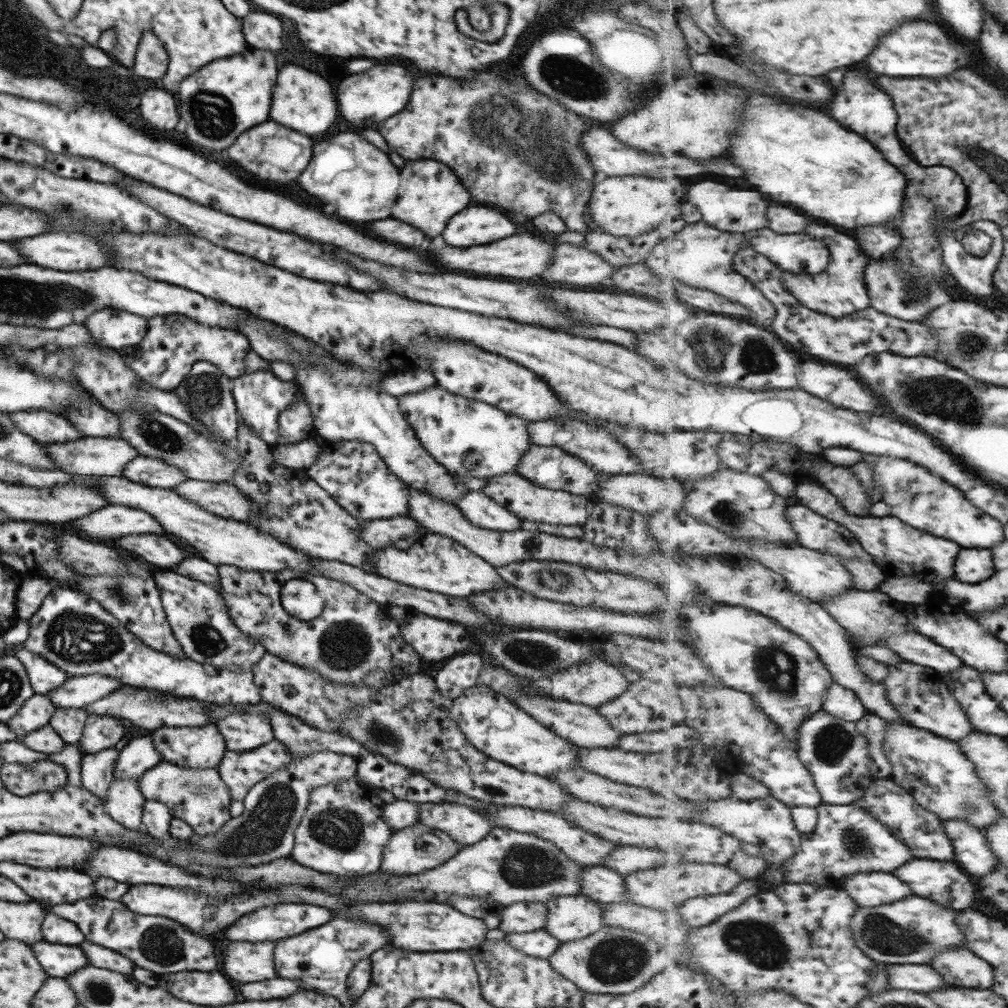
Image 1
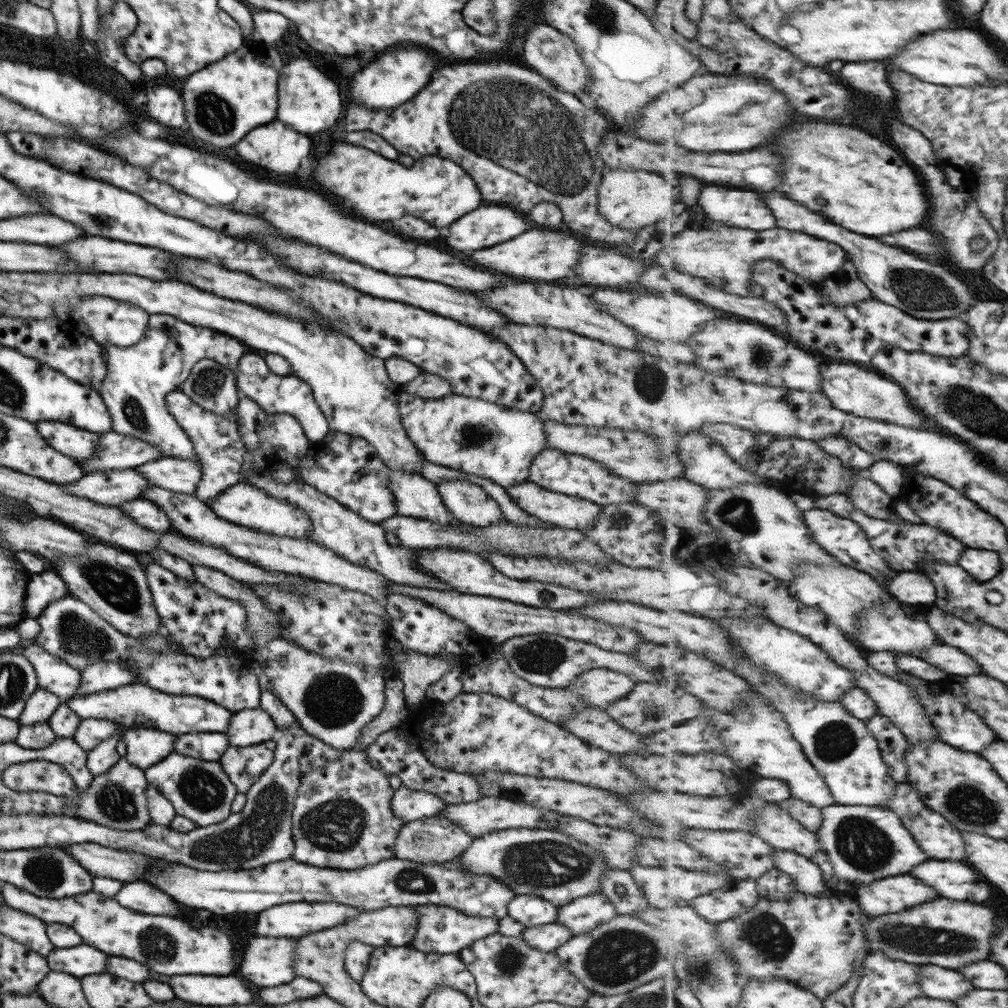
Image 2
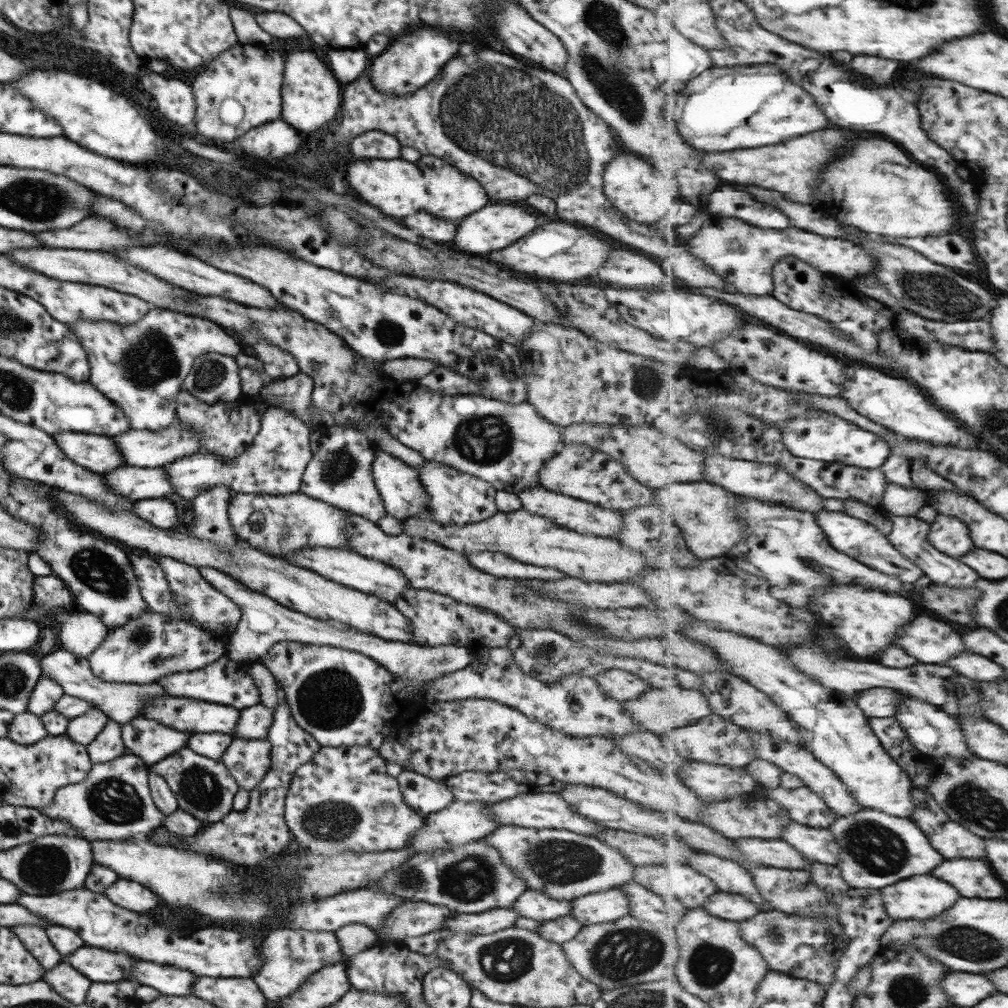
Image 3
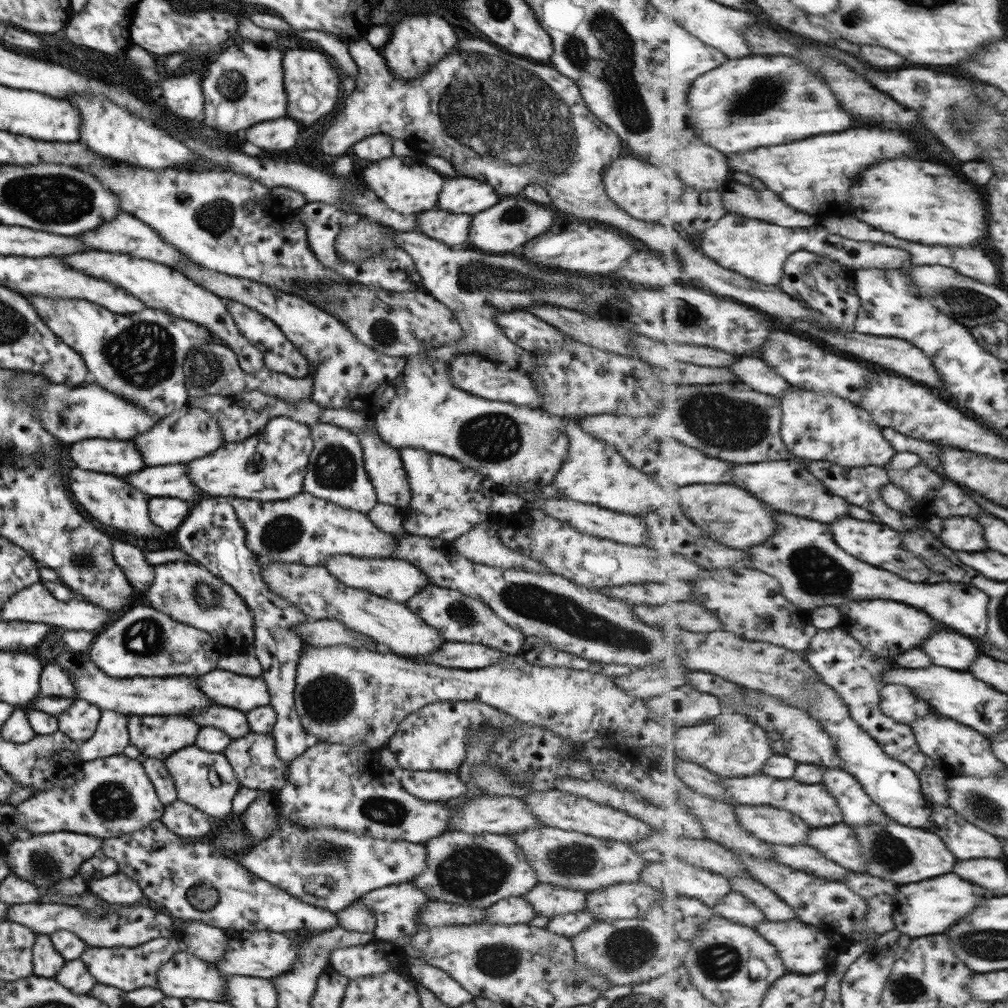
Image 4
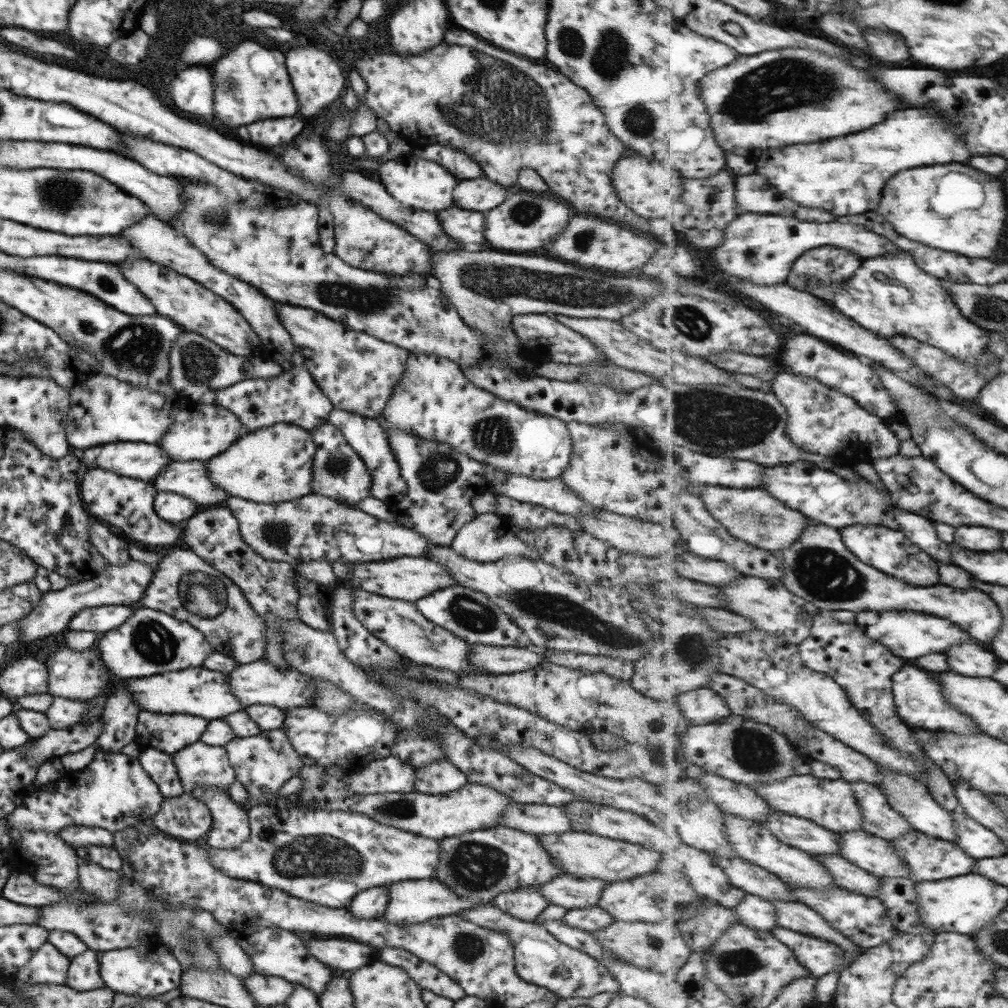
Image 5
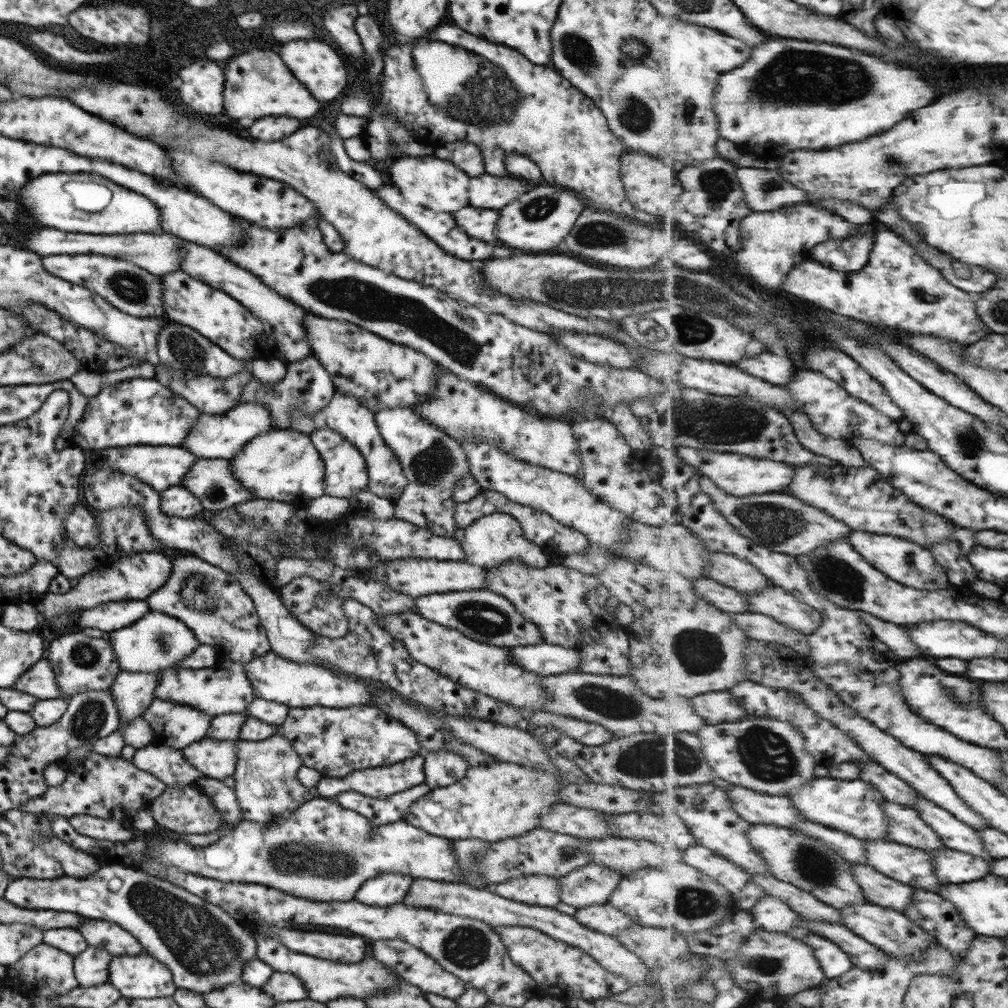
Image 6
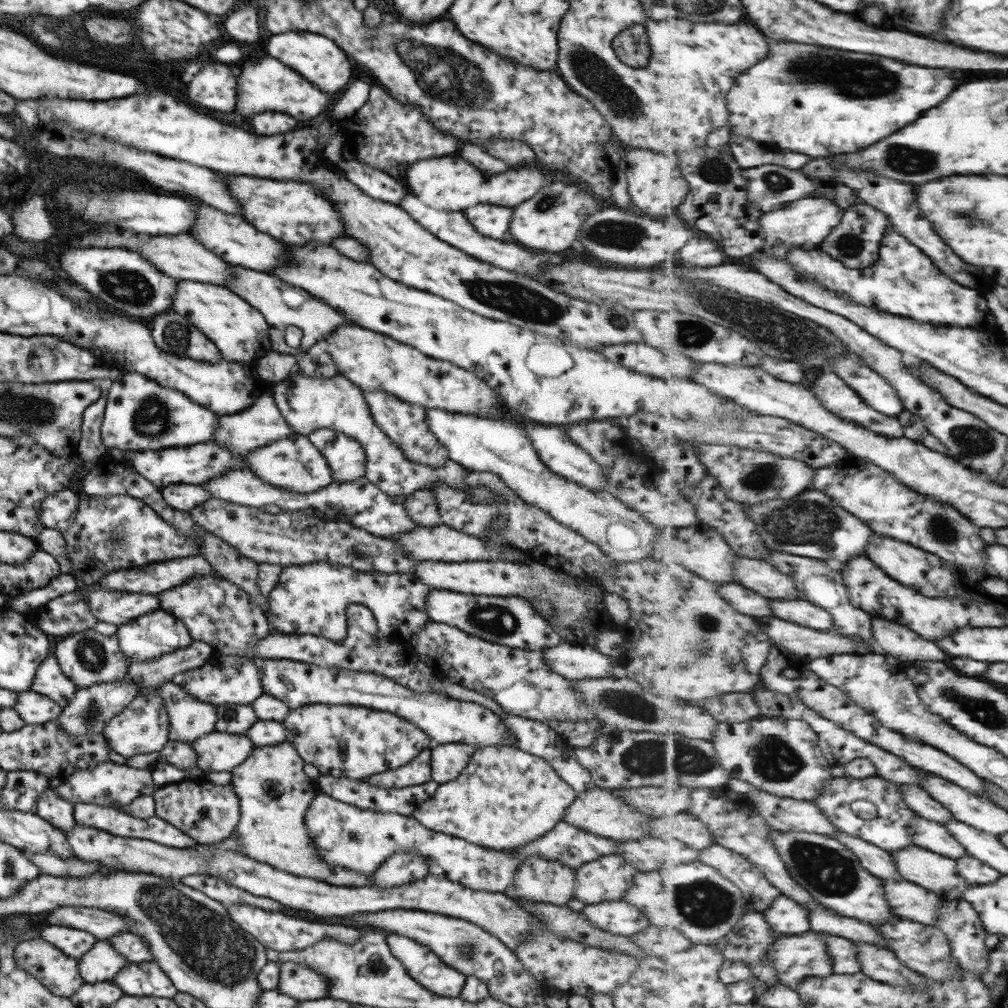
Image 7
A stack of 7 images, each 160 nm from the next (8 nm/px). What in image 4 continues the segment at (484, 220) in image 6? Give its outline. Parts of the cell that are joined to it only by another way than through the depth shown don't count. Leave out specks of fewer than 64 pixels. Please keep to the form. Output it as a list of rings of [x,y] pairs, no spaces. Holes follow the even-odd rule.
[[[429,210],[421,212],[419,218],[415,216],[415,222],[419,230],[433,240],[443,242],[447,246],[459,246],[467,240],[467,228],[471,216],[467,214],[449,214],[441,210]]]

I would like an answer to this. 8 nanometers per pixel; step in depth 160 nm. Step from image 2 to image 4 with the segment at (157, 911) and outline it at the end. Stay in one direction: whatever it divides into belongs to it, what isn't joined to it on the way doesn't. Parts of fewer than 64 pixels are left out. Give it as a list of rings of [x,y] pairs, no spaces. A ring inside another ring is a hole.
[[[119,872],[90,880],[87,889],[109,906],[135,905],[143,897],[137,883]]]

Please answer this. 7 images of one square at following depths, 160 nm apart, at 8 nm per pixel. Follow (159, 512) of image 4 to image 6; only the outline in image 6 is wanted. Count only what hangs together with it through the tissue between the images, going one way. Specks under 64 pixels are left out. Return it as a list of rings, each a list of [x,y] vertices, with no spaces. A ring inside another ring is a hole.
[[[173,486],[162,490],[159,494],[159,508],[167,516],[177,518],[192,518],[202,516],[204,508],[201,503],[188,490],[183,490],[181,486]]]

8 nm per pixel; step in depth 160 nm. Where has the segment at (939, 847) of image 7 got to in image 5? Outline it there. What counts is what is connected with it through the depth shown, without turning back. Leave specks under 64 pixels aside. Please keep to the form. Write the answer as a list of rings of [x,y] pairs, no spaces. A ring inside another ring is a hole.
[[[865,782],[853,783],[853,793],[863,807],[863,829],[887,841],[907,836],[917,829],[901,813],[889,805],[889,799],[879,786]]]

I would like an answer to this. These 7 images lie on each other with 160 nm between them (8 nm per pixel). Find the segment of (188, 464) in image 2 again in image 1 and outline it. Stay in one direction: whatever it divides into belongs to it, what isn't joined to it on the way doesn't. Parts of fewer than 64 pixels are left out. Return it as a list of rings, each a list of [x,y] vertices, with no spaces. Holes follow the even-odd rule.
[[[137,456],[133,462],[127,462],[121,476],[131,482],[141,482],[143,486],[161,489],[172,489],[185,480],[174,466],[169,466],[158,458],[146,456]]]

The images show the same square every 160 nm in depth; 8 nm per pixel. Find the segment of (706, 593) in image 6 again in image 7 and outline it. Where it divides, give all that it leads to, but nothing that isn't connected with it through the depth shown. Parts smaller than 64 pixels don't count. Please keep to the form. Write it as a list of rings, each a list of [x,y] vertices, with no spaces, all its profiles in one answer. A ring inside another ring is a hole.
[[[735,581],[720,583],[720,593],[737,610],[750,617],[774,616],[771,600]]]

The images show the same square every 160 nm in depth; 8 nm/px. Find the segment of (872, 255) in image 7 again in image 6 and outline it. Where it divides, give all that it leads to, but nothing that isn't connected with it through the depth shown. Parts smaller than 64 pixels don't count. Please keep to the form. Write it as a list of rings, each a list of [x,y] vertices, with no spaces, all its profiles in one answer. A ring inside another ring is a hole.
[[[869,236],[847,238],[845,242],[825,242],[813,250],[810,259],[817,260],[833,270],[857,272],[867,266],[871,250],[876,246],[876,239]]]

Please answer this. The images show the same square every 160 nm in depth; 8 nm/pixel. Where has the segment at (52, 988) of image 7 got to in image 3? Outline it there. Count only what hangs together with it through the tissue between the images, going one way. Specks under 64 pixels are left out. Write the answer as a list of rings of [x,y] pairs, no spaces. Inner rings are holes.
[[[22,924],[9,927],[9,929],[33,955],[33,958],[41,964],[45,971],[61,962],[61,956],[47,938],[44,928]]]

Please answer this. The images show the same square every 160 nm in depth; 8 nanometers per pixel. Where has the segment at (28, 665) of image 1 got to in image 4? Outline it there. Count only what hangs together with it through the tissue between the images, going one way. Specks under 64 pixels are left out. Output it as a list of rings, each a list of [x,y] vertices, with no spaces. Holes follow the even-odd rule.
[[[63,648],[52,660],[57,663],[71,679],[74,698],[87,701],[100,708],[112,710],[123,716],[169,716],[169,714],[189,714],[211,702],[195,688],[195,678],[173,676],[173,678],[127,678],[115,679],[103,674],[83,653],[67,652]]]

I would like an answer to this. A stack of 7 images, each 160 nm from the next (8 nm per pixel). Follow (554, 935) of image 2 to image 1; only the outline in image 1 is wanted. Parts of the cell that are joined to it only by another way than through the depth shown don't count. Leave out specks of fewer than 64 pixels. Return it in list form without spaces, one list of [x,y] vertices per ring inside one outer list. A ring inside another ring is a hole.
[[[537,929],[523,933],[509,933],[502,938],[511,948],[535,958],[546,959],[560,945],[546,930]]]

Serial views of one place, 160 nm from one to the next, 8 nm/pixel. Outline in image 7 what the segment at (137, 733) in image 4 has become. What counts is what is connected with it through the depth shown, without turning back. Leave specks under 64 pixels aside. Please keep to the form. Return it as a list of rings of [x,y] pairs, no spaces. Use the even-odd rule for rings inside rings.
[[[172,682],[163,683],[158,693],[168,722],[168,740],[189,744],[214,731],[215,706],[193,698]]]

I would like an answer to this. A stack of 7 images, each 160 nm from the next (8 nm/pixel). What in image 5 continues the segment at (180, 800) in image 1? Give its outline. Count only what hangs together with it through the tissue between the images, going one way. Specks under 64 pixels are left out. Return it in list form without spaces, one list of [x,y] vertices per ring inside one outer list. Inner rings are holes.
[[[195,741],[184,748],[171,756],[184,793],[203,802],[201,786],[226,792],[235,778],[224,747]]]

